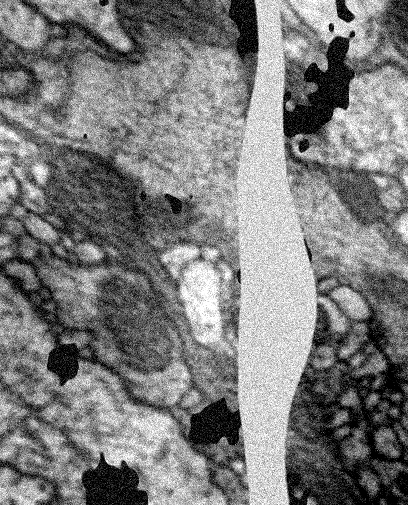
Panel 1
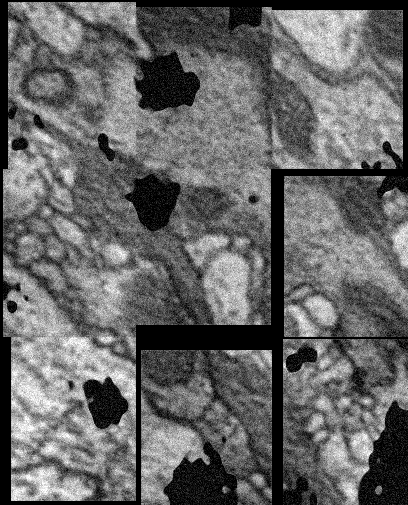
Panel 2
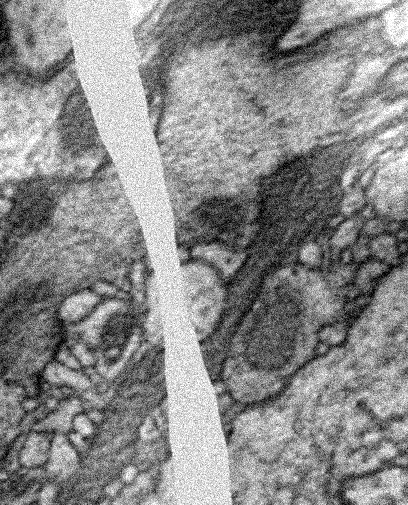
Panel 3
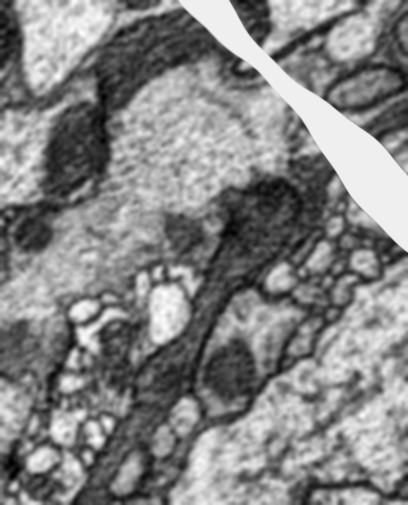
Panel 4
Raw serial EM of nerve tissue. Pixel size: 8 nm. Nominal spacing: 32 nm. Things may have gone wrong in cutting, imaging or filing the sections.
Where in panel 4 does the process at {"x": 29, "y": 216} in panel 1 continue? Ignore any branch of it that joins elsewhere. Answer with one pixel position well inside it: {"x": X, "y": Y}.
{"x": 317, "y": 262}

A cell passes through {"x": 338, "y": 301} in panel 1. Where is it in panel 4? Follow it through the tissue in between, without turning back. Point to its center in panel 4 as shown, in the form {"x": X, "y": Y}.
{"x": 81, "y": 312}

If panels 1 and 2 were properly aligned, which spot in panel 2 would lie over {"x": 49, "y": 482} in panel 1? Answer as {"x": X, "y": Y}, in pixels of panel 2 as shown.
{"x": 93, "y": 478}

